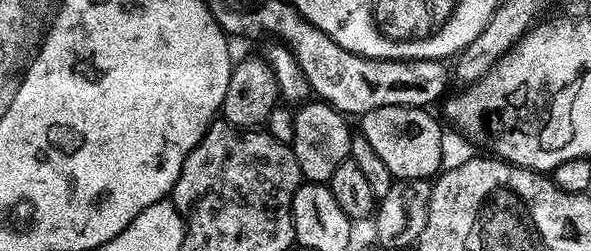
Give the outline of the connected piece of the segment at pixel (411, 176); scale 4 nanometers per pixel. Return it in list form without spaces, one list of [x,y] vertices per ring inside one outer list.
[[[395,105],[394,107],[378,107],[359,118],[359,132],[364,135],[371,147],[374,147],[374,151],[378,153],[379,158],[389,168],[393,178],[418,181],[435,178],[441,172],[440,160],[444,157],[444,137],[440,134],[439,123],[428,113],[431,112],[424,107]]]

